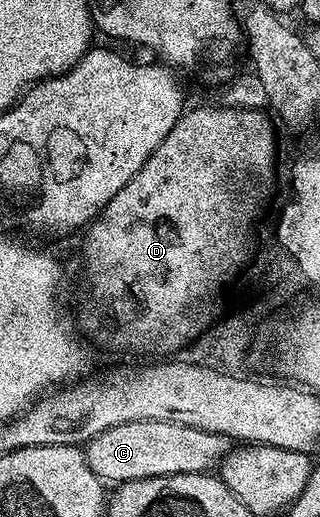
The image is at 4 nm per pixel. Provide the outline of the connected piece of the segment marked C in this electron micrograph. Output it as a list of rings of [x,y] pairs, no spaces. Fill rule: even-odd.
[[[129,421],[105,429],[105,433],[86,444],[85,454],[89,469],[93,469],[97,478],[118,485],[162,475],[211,473],[232,450],[232,440],[224,435],[205,433],[189,425],[177,425],[173,421]]]

